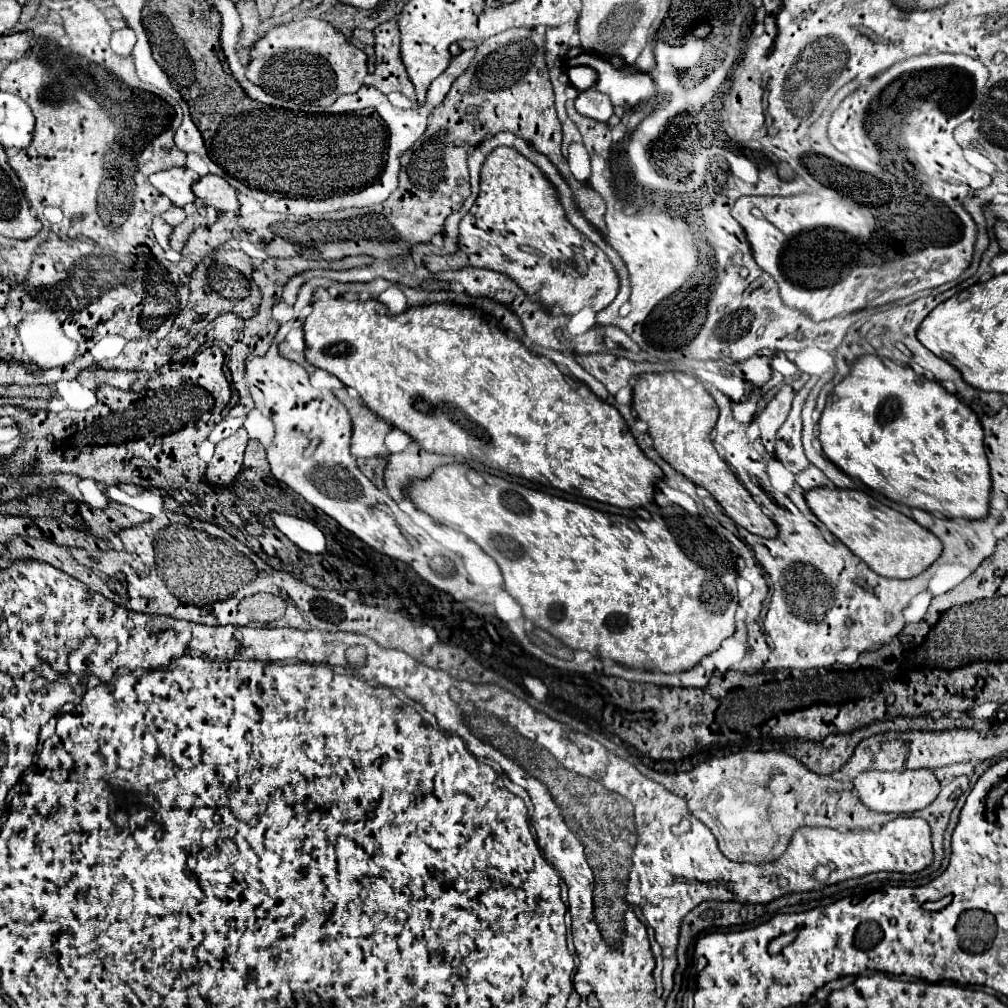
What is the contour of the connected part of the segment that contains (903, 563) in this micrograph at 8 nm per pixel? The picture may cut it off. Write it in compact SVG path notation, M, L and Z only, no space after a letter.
M817 487L805 493L813 515L875 573L889 579L911 579L923 573L943 551L941 541L917 521L855 489Z

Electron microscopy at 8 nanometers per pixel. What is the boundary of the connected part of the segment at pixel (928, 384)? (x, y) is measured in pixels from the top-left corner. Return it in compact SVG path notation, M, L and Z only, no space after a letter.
M875 355L859 357L859 361L855 361L851 373L833 389L833 393L839 397L839 401L827 401L825 411L821 415L821 421L819 421L819 439L821 439L821 445L823 445L825 457L829 461L833 461L845 475L849 475L853 479L861 479L873 491L879 491L887 499L891 499L895 503L903 503L907 507L919 507L923 511L945 515L945 517L951 517L951 519L955 519L955 517L985 519L989 515L991 475L989 475L989 461L987 461L987 453L985 453L985 445L983 445L983 427L981 427L979 419L975 417L975 413L965 403L961 403L957 395L949 393L937 381L927 381L925 377L917 375L907 365L899 365L899 363L895 363L887 357L875 357Z

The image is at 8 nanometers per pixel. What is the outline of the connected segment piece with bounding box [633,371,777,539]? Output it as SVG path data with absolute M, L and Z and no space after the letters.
M673 371L643 373L639 375L633 387L633 409L637 417L649 425L653 449L689 481L705 487L725 509L727 517L731 517L737 525L745 527L747 531L759 537L773 539L777 535L777 525L761 511L761 507L749 495L749 491L739 483L737 475L713 447L711 431L719 419L719 407L701 383L687 389L675 377Z

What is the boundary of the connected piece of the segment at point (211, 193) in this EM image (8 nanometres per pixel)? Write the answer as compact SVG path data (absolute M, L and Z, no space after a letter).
M205 175L193 185L195 197L203 199L203 205L211 205L217 211L233 211L231 203L237 203L237 213L239 213L239 201L237 201L237 191L219 175Z

